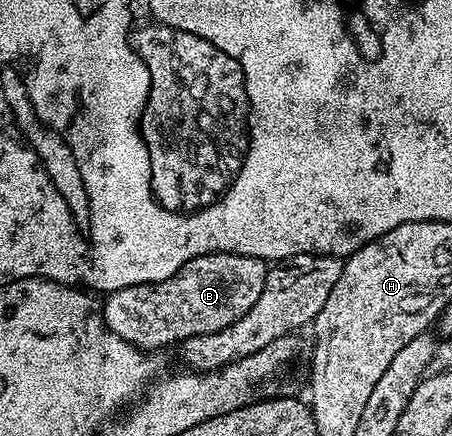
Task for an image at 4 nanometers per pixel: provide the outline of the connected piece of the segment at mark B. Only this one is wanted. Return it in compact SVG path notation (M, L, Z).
M206 254L197 256L184 264L176 274L160 282L137 284L129 288L110 291L106 295L107 303L101 307L103 325L112 330L118 338L130 346L144 352L159 350L162 346L174 347L182 344L186 338L202 334L216 334L229 328L261 300L269 266L264 259L245 256L244 254Z

